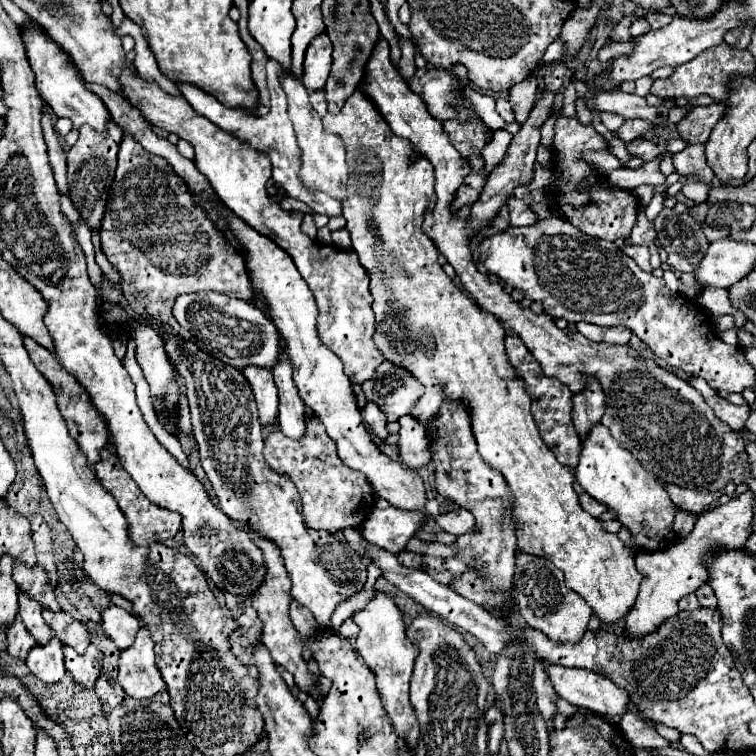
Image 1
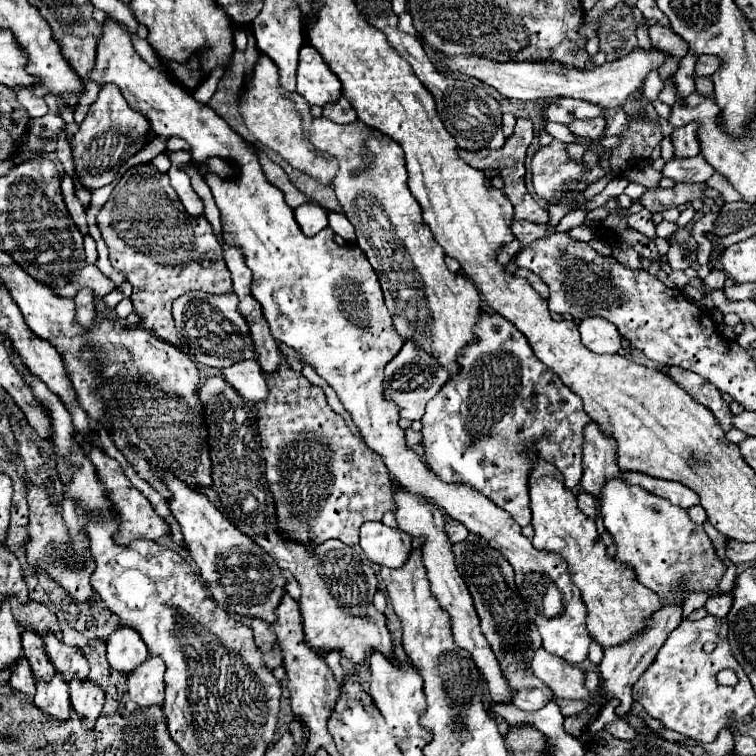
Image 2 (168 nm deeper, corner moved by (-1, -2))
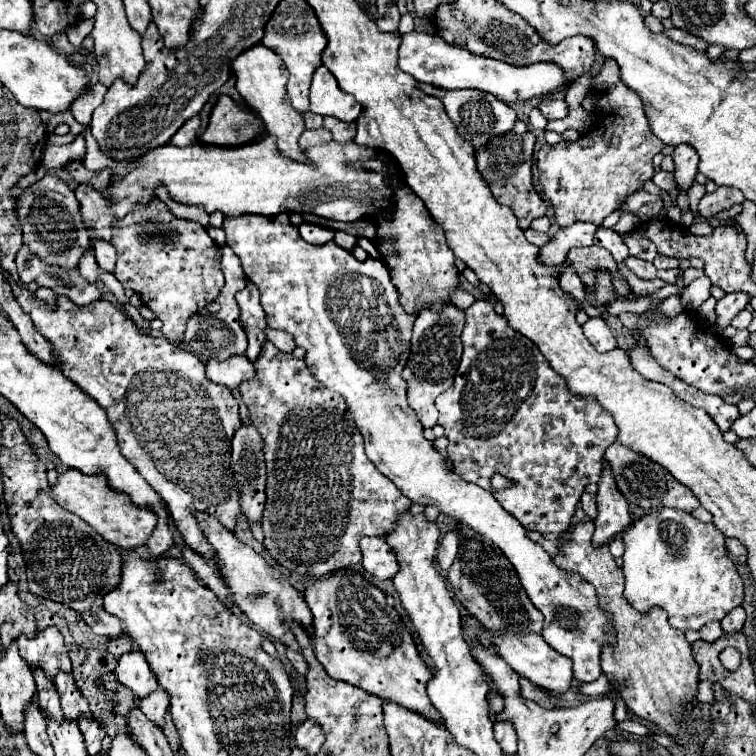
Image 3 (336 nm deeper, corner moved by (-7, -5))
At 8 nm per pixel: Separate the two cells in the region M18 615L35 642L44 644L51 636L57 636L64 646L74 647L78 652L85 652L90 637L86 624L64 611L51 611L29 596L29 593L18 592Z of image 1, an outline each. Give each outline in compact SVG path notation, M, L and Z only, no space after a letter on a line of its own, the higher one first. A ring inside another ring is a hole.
M22 590L18 592L18 615L29 630L30 635L35 638L36 643L47 643L49 638L54 636L42 617L41 603Z
M42 607L42 617L64 646L74 647L78 652L85 652L89 646L90 637L86 624L64 611L51 611L49 607Z

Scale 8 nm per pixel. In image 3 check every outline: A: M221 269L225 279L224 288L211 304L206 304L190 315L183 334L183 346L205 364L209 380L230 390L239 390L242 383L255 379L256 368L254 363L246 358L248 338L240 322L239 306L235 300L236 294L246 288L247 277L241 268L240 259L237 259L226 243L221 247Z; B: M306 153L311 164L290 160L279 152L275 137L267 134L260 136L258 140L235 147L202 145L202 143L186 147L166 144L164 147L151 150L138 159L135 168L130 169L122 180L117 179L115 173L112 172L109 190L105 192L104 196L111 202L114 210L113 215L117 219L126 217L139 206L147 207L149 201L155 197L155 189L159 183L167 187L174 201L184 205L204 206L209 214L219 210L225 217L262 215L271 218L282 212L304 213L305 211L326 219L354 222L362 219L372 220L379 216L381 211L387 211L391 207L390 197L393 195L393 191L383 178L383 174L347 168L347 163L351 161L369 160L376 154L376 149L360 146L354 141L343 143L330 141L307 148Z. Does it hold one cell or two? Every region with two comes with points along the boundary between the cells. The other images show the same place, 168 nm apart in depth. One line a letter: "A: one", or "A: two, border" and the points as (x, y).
A: two, border (245, 355), (232, 355), (222, 361), (210, 359), (205, 365)
B: one

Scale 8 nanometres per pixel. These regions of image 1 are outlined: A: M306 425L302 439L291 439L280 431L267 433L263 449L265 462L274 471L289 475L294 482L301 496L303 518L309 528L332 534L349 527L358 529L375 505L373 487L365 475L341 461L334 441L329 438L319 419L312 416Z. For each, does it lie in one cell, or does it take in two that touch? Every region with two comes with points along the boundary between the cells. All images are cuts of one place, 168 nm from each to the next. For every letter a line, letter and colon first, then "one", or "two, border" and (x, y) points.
A: one

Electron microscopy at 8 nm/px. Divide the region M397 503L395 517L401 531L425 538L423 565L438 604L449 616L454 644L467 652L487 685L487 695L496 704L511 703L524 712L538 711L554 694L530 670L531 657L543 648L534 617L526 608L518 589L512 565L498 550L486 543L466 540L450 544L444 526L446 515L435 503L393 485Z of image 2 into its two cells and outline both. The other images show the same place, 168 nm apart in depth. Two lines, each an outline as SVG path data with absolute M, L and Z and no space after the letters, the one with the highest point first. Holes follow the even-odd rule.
M393 485L393 490L397 503L395 517L399 528L412 537L423 536L425 538L424 544L421 546L423 549L423 565L427 571L432 594L438 600L438 604L443 611L449 616L454 644L458 649L467 652L471 660L474 661L483 680L486 681L487 695L492 701L496 704L512 703L514 692L510 689L506 677L500 670L496 654L494 654L488 640L482 634L480 618L478 618L476 608L474 608L472 596L470 596L464 578L455 565L452 551L453 544L450 544L450 540L447 540L444 532L447 519L445 513L435 503L428 501L423 496L412 494L396 485Z
M466 540L453 544L452 551L458 572L472 596L474 608L480 618L481 631L488 640L490 648L496 654L500 670L514 692L512 705L524 712L538 711L554 694L541 679L537 679L530 670L531 657L543 648L534 617L526 608L518 589L512 565L498 550L486 543L470 543Z

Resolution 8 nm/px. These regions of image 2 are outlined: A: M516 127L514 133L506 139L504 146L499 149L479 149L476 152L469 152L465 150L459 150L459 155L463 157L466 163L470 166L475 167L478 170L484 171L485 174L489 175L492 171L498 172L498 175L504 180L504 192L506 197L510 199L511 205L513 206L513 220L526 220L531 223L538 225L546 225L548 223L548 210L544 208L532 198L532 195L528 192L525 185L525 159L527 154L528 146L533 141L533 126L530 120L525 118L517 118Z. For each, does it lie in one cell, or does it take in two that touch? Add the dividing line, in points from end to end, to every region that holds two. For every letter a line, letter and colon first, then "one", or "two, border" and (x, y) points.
A: one

